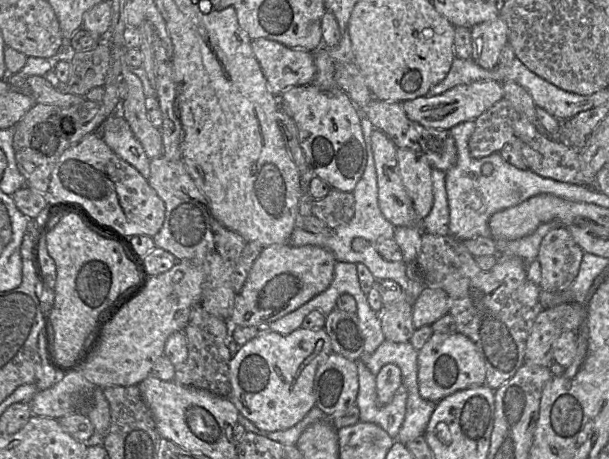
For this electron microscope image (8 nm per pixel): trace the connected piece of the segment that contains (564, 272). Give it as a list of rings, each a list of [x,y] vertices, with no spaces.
[[[564,226],[549,230],[542,238],[537,254],[541,268],[540,288],[546,291],[568,288],[578,274],[583,254]]]

